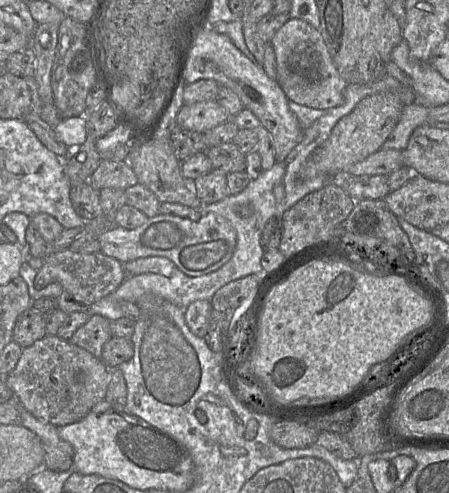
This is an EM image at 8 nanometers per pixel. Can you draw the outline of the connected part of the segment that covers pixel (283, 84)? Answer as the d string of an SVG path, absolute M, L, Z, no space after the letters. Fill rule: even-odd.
M289 19L274 35L276 81L287 99L300 105L328 110L345 102L348 83L340 76L320 30L302 19Z

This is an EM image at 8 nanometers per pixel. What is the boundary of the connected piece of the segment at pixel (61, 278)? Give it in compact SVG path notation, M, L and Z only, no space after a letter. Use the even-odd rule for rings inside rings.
M67 248L50 252L43 258L44 262L36 275L36 287L43 288L50 283L59 283L70 292L76 300L91 306L118 289L127 277L124 264L102 252L80 253Z

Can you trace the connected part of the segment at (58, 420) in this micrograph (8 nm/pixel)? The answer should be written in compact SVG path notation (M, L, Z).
M45 335L22 349L15 368L5 376L14 397L34 417L56 427L81 420L104 399L111 370L100 358L56 335Z

